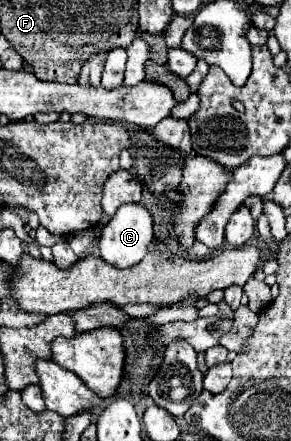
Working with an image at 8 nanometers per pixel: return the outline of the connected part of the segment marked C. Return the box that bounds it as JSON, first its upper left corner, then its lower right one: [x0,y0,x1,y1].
[99,204,153,268]

